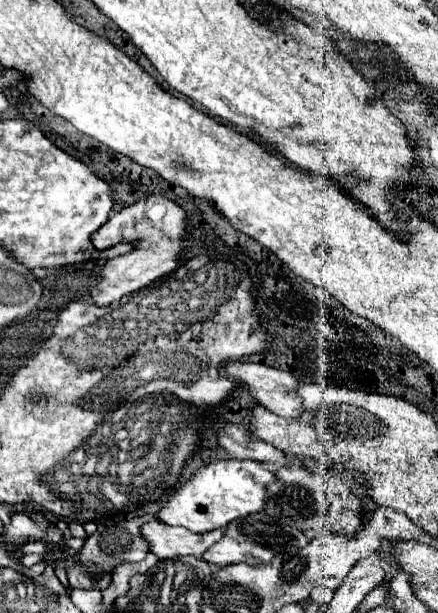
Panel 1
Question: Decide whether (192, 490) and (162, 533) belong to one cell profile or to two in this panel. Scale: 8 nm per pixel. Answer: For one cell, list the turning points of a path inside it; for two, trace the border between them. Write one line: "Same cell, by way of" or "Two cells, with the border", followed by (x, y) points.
Two cells, with the border (159, 521), (165, 522), (170, 526), (184, 527), (200, 534), (210, 530), (224, 529)

